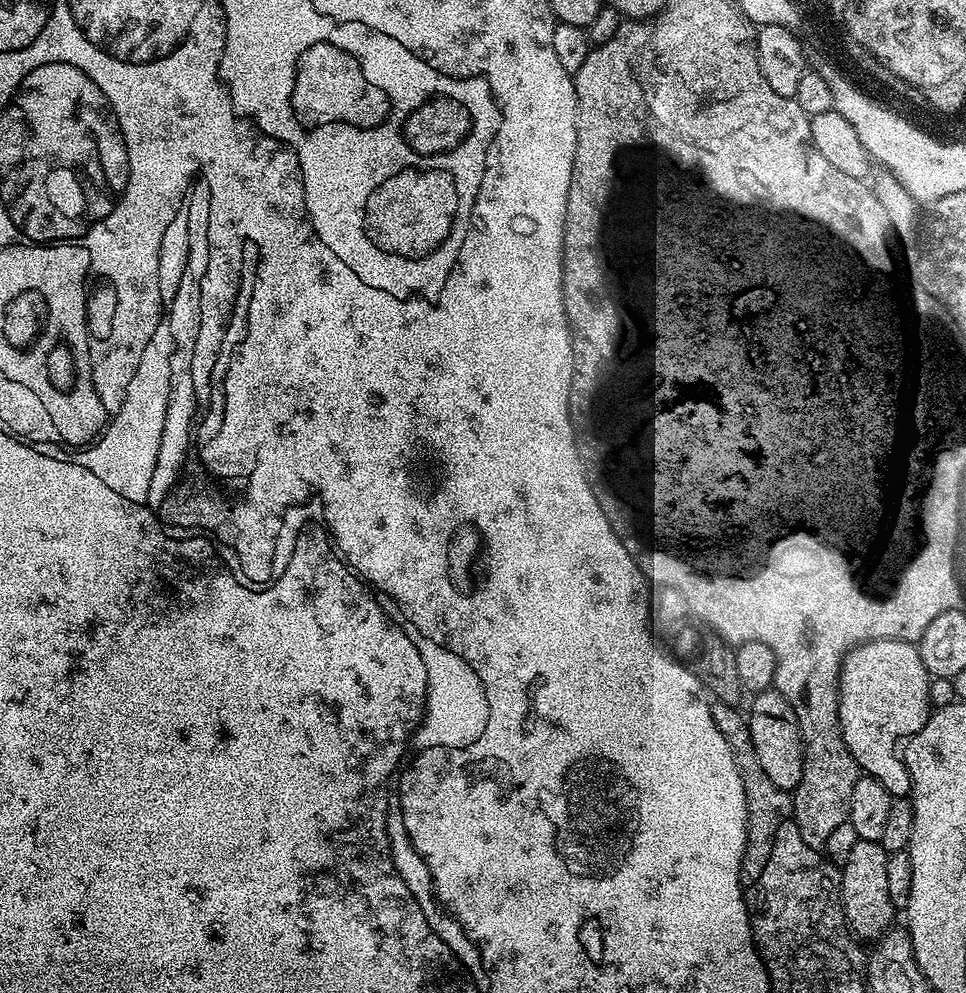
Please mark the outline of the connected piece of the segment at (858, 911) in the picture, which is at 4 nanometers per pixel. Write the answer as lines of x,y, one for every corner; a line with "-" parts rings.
858,840
854,842
850,855
840,868
840,905
844,907
844,919
853,937
875,942
893,927
892,920
898,909
890,898
886,883
886,862
889,852
878,840

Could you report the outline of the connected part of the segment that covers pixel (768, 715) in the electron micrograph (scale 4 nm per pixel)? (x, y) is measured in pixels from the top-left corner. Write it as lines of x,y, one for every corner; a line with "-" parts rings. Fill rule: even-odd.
775,690
757,692
751,697
751,700
752,705
746,708
746,719
750,738
754,742
754,754
758,754
758,762
762,766
763,772
769,776
770,782
774,782
774,786
791,794
796,791
798,782
802,782
802,762
804,761
804,743
798,718
794,714
790,702
786,702
786,698
781,692

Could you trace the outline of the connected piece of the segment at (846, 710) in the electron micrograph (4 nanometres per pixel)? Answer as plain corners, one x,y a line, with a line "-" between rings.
872,640
869,644
862,644
853,648
845,656
844,663
840,665
840,729
842,730
842,738
846,742
850,754
855,758
856,764
860,767
861,773
882,782
882,786
886,786
886,790
893,798
907,797
912,791
912,779
902,759
902,745
907,741
908,737
913,736
918,730
922,730
922,726
928,721
930,715
930,705
928,703
929,679
926,666
920,657
919,647
907,640

